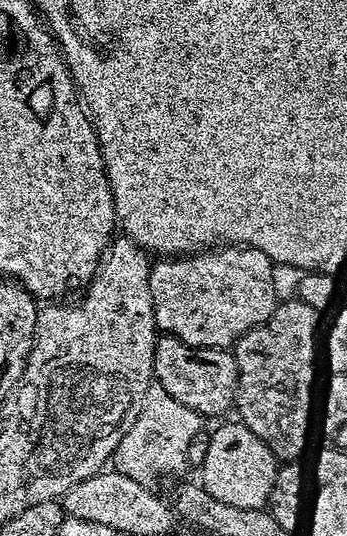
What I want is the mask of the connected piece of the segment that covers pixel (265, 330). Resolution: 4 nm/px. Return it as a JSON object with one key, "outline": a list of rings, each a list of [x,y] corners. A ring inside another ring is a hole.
{"outline":[[[297,297],[279,302],[272,317],[244,333],[232,348],[232,354],[238,370],[238,385],[234,388],[233,406],[238,407],[237,418],[279,461],[294,461],[306,447],[310,439],[310,414],[316,411],[316,391],[314,395],[314,378],[320,367],[320,327],[318,331],[319,312],[312,305],[300,301]]]}

